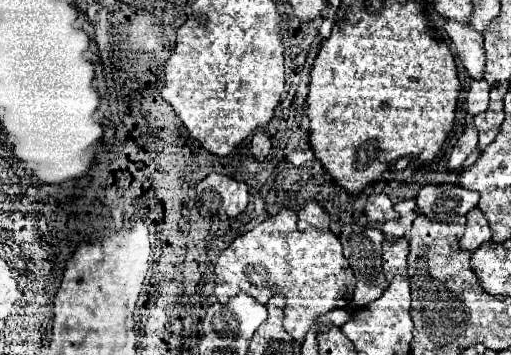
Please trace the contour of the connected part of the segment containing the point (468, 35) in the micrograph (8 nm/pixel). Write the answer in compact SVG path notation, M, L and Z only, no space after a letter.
M446 22L446 32L456 46L456 52L468 70L470 78L484 78L484 38L480 32L474 32L474 28L458 24L458 22Z

